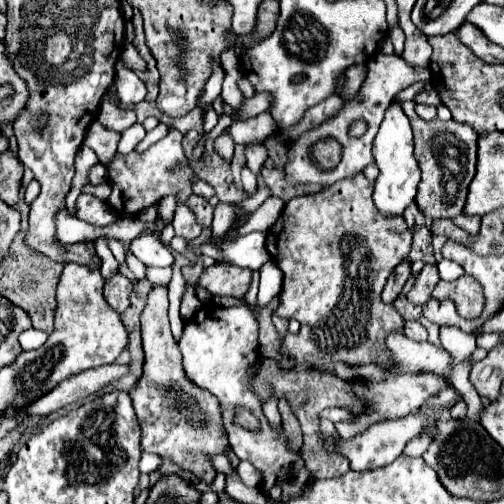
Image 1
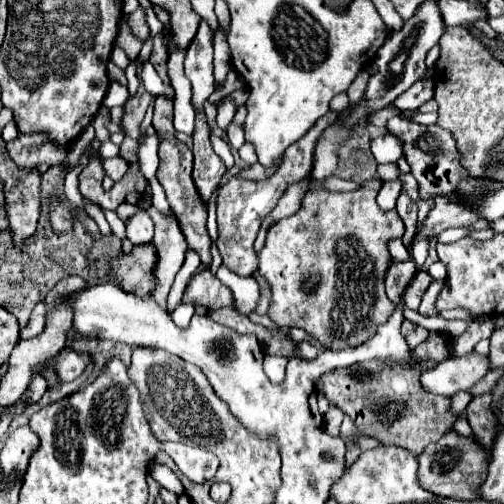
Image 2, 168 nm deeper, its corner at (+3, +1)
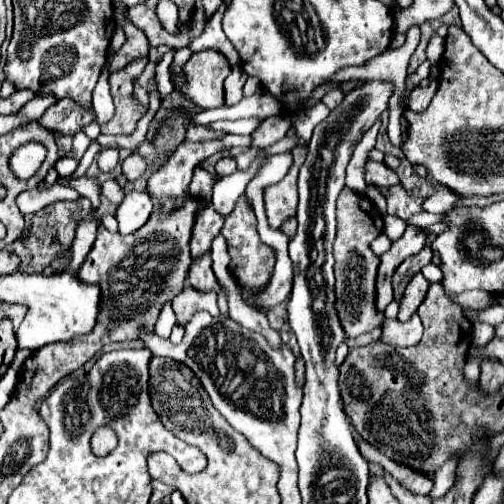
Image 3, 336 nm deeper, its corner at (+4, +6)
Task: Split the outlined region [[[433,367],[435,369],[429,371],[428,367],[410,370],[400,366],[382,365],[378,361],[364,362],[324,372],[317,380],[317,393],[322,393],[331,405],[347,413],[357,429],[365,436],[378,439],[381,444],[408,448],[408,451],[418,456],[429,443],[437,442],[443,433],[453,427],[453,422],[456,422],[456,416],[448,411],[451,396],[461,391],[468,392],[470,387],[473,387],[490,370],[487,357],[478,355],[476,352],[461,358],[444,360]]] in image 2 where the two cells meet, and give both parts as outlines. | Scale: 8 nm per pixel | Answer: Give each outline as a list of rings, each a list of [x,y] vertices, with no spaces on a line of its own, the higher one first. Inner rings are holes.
[[[476,352],[461,358],[444,360],[433,367],[435,369],[429,369],[429,371],[428,367],[425,368],[418,382],[421,384],[422,390],[435,396],[442,396],[442,398],[451,398],[452,395],[461,391],[468,392],[470,387],[473,387],[490,370],[487,357],[478,355]]]
[[[378,361],[364,362],[324,372],[317,380],[317,393],[322,393],[331,405],[347,413],[365,436],[378,439],[381,444],[408,448],[418,456],[456,422],[456,416],[448,411],[450,398],[422,390],[418,382],[422,373],[424,369],[410,370],[382,365]]]

